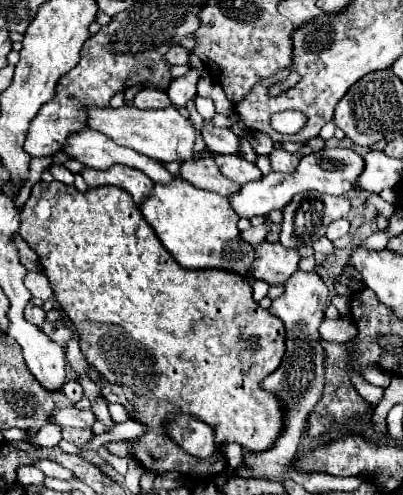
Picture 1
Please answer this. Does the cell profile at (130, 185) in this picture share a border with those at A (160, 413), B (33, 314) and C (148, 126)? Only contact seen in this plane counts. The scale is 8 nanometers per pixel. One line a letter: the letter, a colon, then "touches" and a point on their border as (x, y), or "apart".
A: touches (119, 188)
B: apart
C: apart

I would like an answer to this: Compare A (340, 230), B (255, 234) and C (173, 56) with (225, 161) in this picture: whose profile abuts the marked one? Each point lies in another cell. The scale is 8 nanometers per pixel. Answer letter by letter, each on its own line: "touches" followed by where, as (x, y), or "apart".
A: apart
B: apart
C: apart

